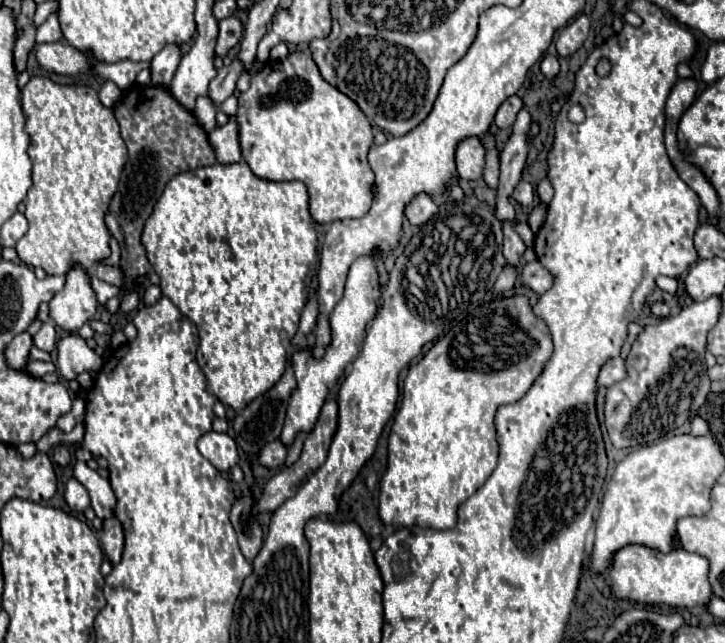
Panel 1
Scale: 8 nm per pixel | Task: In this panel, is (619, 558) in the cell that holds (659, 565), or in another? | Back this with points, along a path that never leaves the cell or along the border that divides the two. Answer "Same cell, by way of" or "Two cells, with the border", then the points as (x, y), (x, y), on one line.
Same cell, by way of (639, 561)

